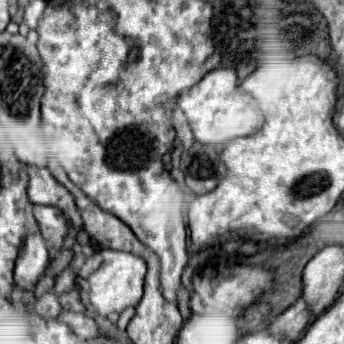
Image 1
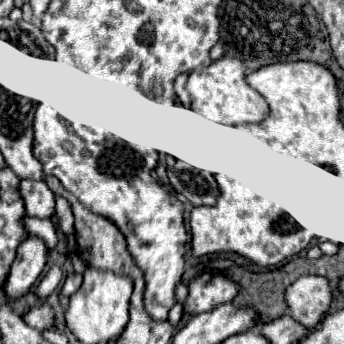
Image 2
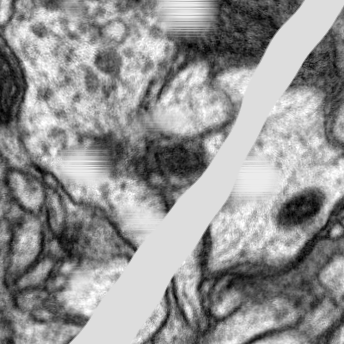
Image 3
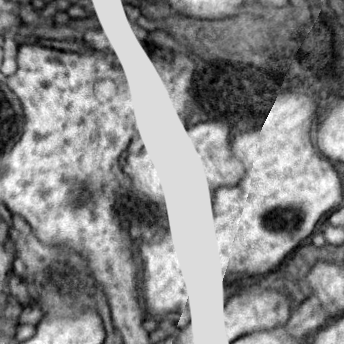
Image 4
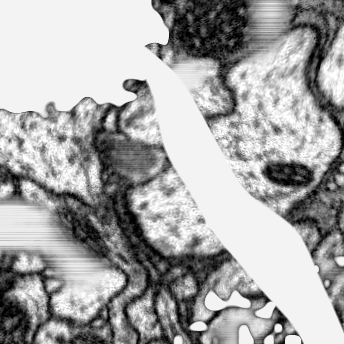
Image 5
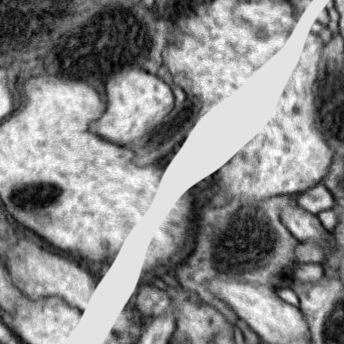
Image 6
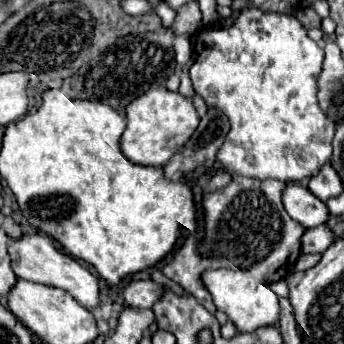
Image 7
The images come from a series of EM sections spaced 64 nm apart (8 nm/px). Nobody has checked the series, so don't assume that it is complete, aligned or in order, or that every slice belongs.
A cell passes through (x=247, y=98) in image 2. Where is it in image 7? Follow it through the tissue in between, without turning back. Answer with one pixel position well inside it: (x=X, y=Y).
(x=159, y=124)

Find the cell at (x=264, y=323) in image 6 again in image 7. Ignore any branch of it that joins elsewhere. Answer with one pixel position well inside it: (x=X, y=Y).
(x=251, y=305)

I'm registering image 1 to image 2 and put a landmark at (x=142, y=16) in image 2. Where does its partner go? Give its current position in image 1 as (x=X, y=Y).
(x=129, y=41)

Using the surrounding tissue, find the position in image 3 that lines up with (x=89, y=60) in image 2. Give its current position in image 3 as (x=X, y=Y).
(x=54, y=81)

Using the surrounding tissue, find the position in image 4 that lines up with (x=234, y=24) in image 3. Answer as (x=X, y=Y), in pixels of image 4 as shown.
(x=253, y=87)

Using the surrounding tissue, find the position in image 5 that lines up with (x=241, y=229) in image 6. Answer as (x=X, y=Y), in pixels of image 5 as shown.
(x=76, y=219)

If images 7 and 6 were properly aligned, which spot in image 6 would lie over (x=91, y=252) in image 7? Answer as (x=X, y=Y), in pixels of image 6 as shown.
(x=78, y=242)

